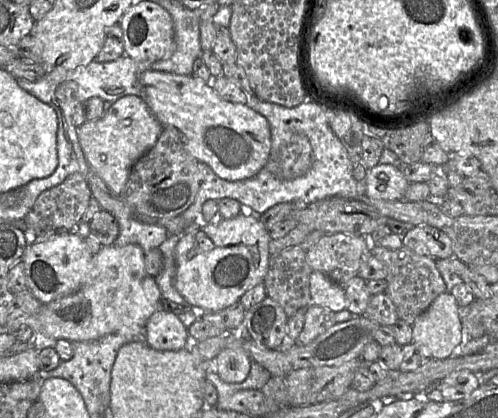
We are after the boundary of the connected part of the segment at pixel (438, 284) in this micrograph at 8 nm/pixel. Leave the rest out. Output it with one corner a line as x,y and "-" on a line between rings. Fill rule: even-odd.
404,245
398,249
372,246
370,254
380,260
387,271
385,293
394,303
398,318
413,325
416,318
428,309
435,298
446,292
445,282
433,258
414,253

